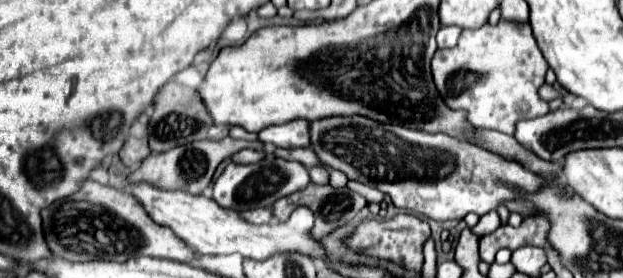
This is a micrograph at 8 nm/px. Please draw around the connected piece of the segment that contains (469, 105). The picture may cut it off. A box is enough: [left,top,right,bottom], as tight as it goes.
[431,19,549,135]

